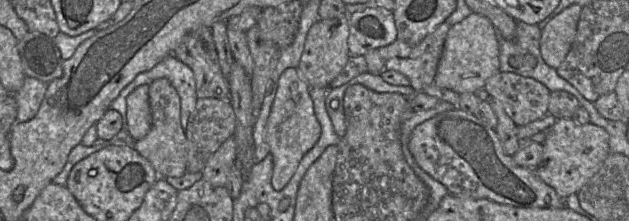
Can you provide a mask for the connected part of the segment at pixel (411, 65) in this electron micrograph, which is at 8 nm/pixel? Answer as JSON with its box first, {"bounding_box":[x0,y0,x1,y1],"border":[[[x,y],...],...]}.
{"bounding_box":[385,21,451,93],"border":[[[446,21],[428,34],[409,53],[393,57],[386,62],[385,70],[405,75],[416,93],[434,83],[438,64],[443,52],[446,35],[451,26]]]}

